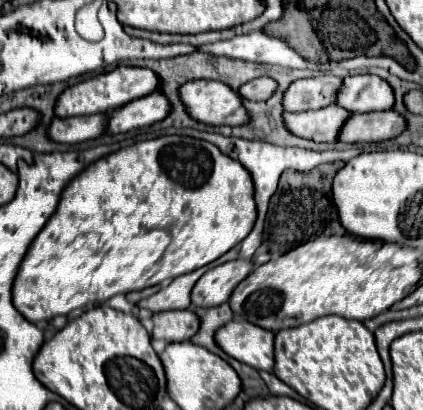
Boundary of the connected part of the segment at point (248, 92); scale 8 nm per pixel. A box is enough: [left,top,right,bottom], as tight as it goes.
[238,76,278,100]

